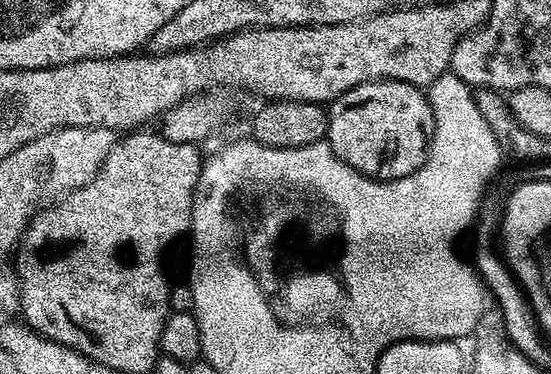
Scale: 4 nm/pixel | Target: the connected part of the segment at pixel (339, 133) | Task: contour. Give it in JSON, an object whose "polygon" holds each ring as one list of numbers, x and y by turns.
{"polygon":[[367,81,336,98,335,101,327,106,326,112,328,117,326,140,334,151,334,155,338,159,342,159,350,167,354,167,354,171,358,171,363,177,371,177,373,182,387,183,394,179,402,179,406,175,418,171,418,167,422,167,428,157,428,144,432,142,432,133,436,130,436,120,432,114,432,108,428,102,425,90,421,86,411,85,405,81]]}

